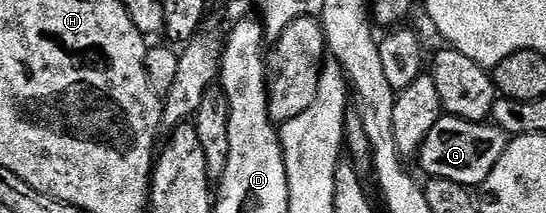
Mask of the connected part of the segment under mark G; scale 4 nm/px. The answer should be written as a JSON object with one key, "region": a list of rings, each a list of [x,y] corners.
{"region":[[[444,114],[438,122],[434,122],[420,143],[420,168],[428,178],[449,179],[465,186],[480,186],[503,154],[505,143],[506,134],[491,122],[463,120]]]}

